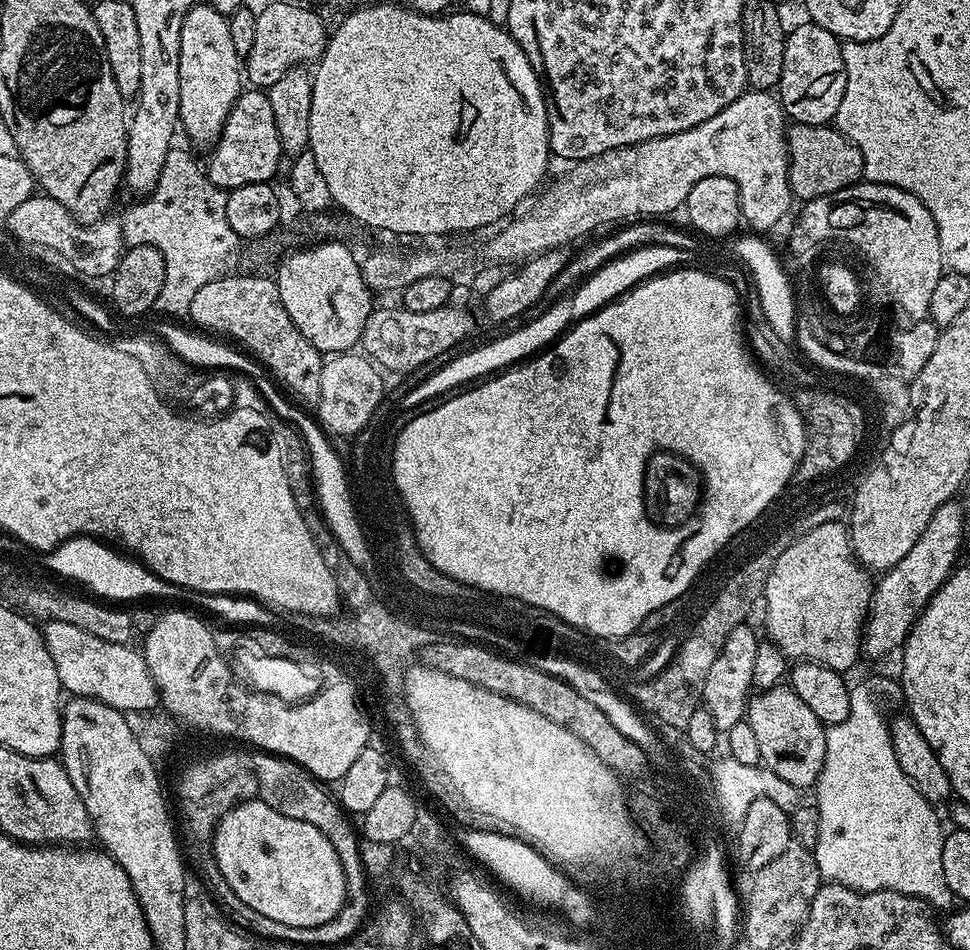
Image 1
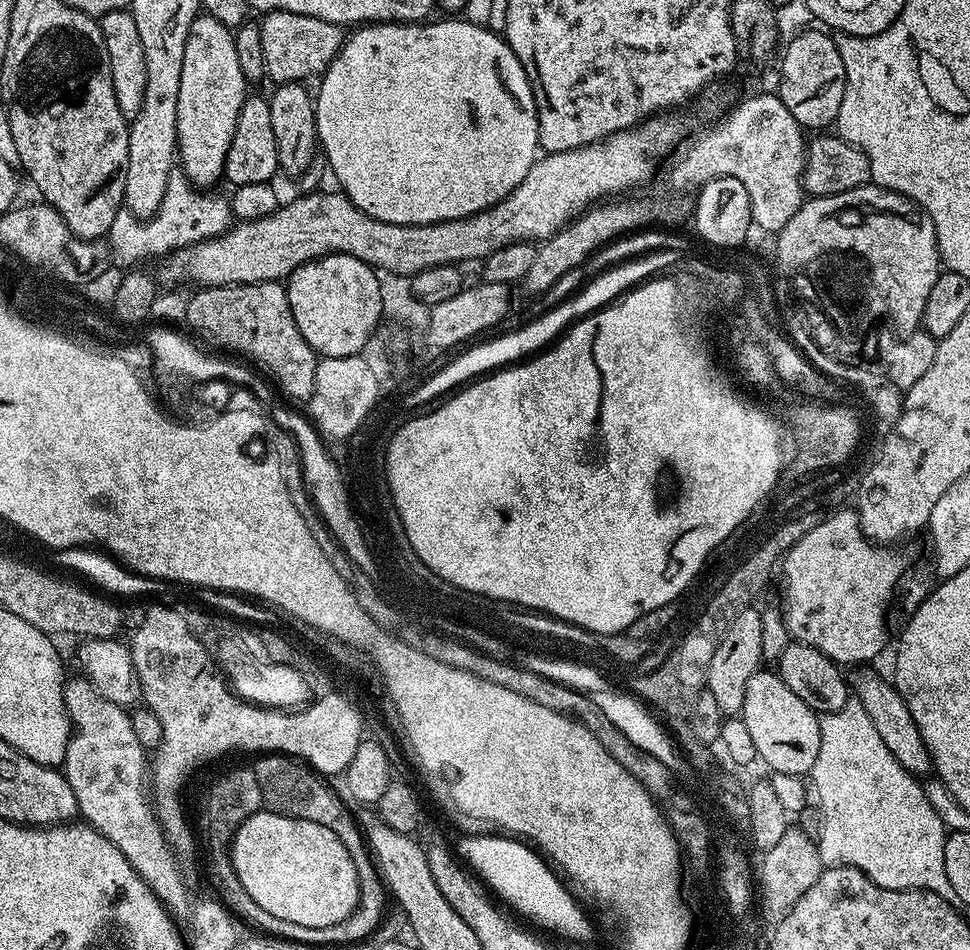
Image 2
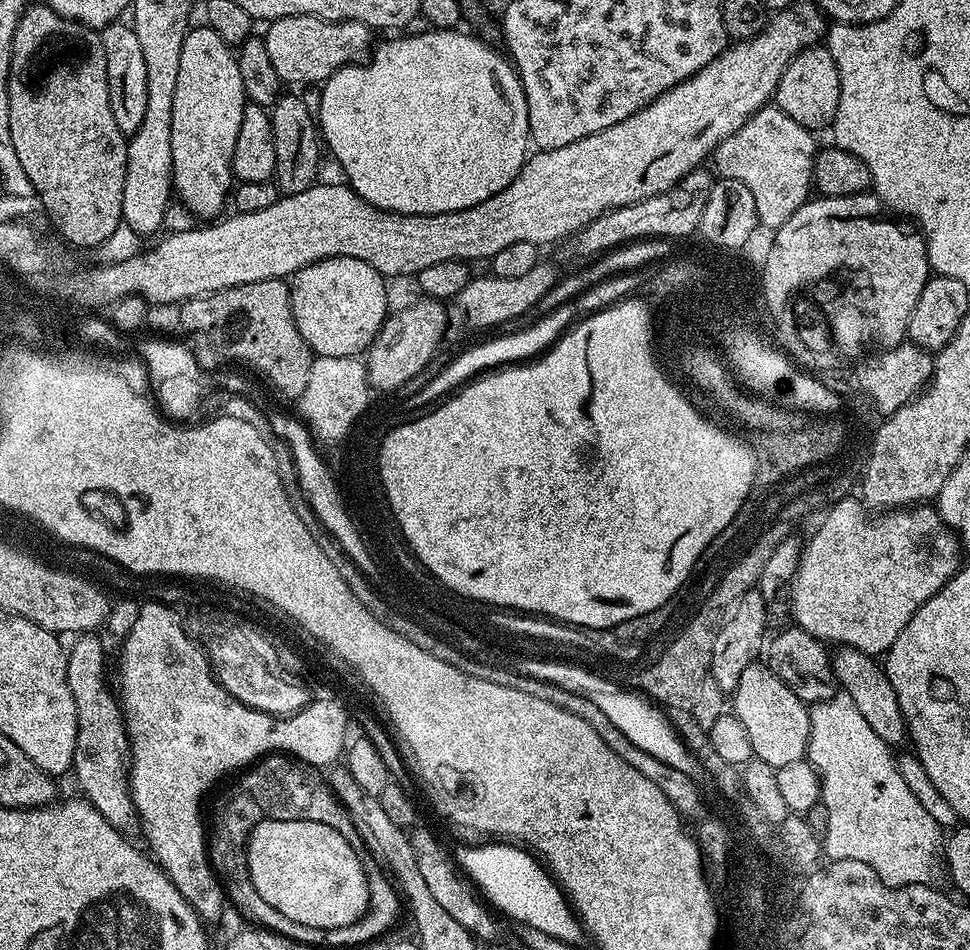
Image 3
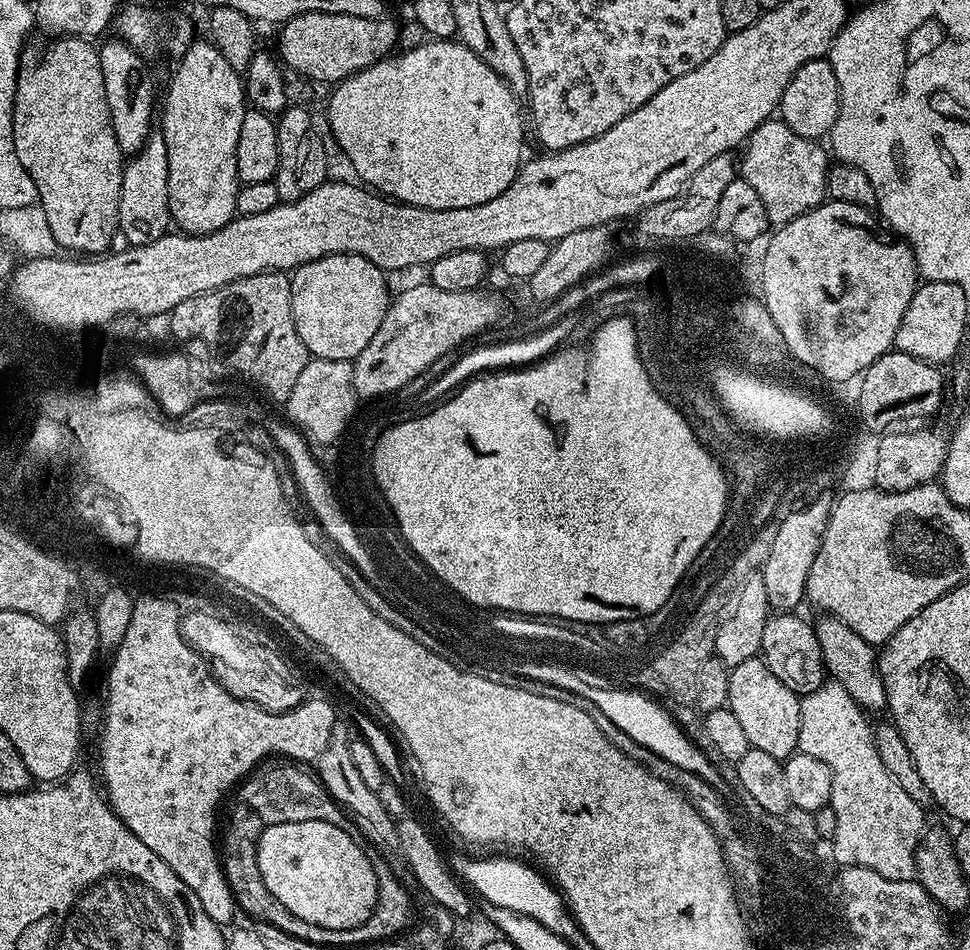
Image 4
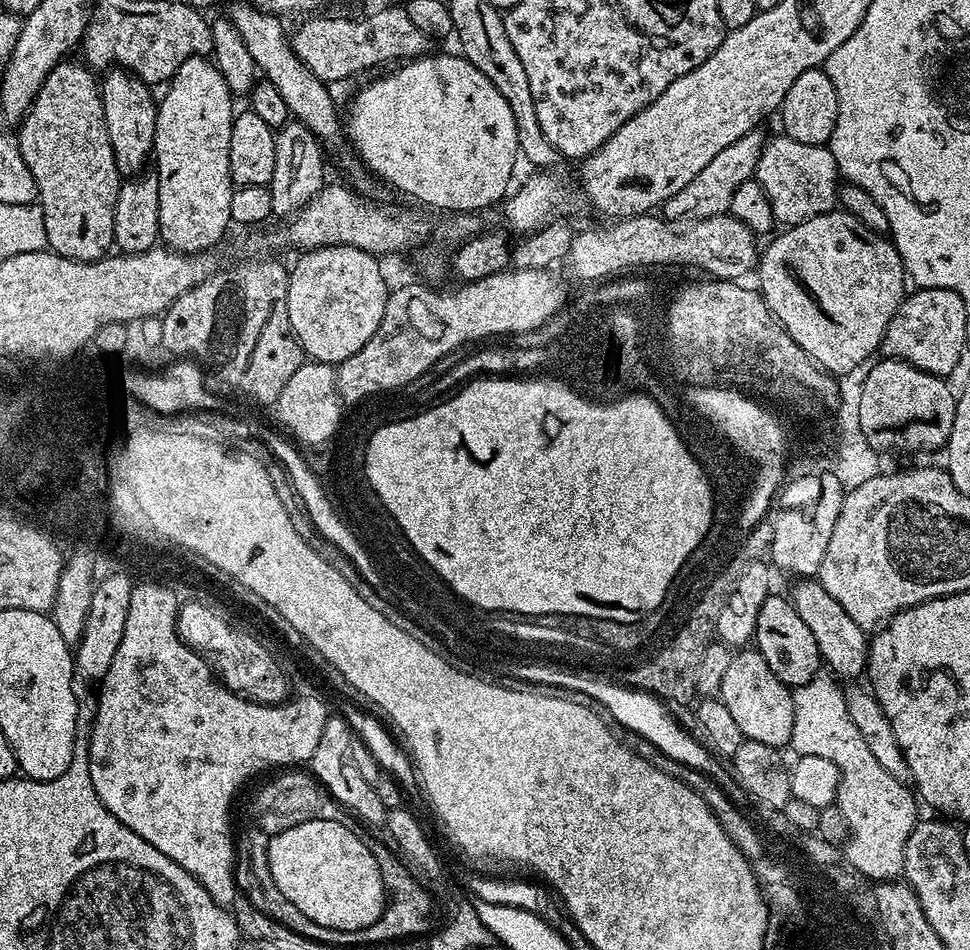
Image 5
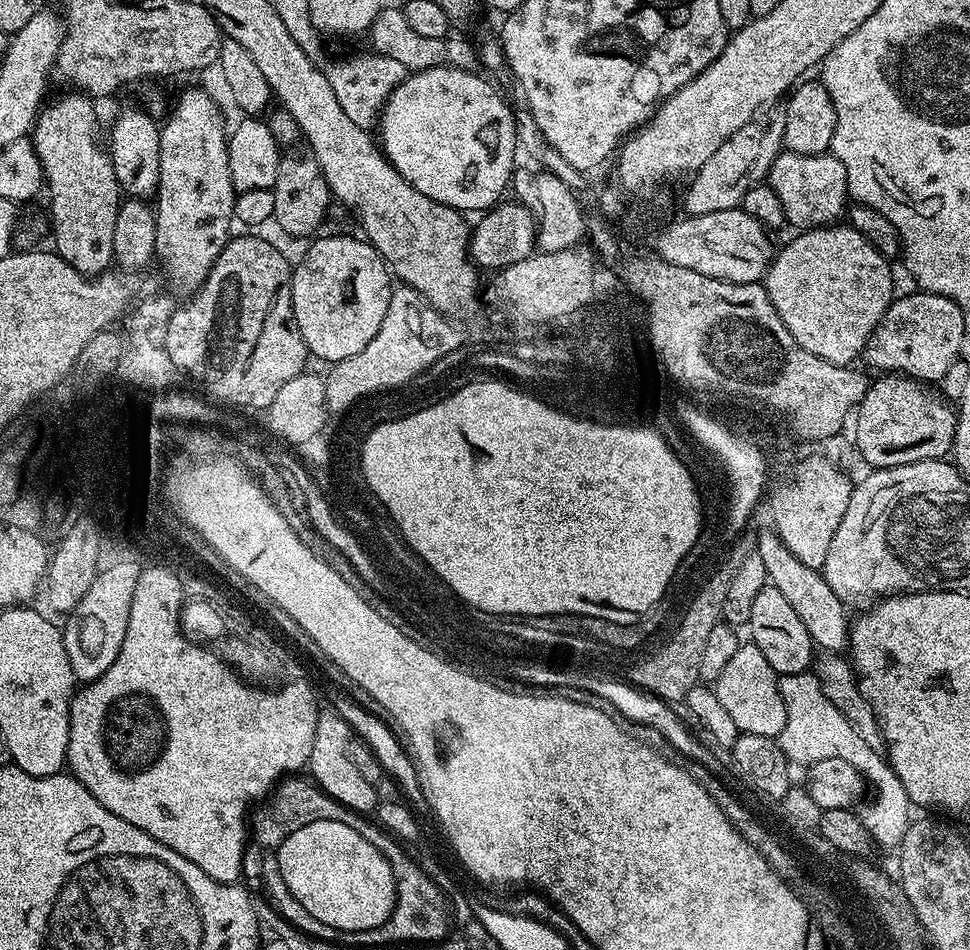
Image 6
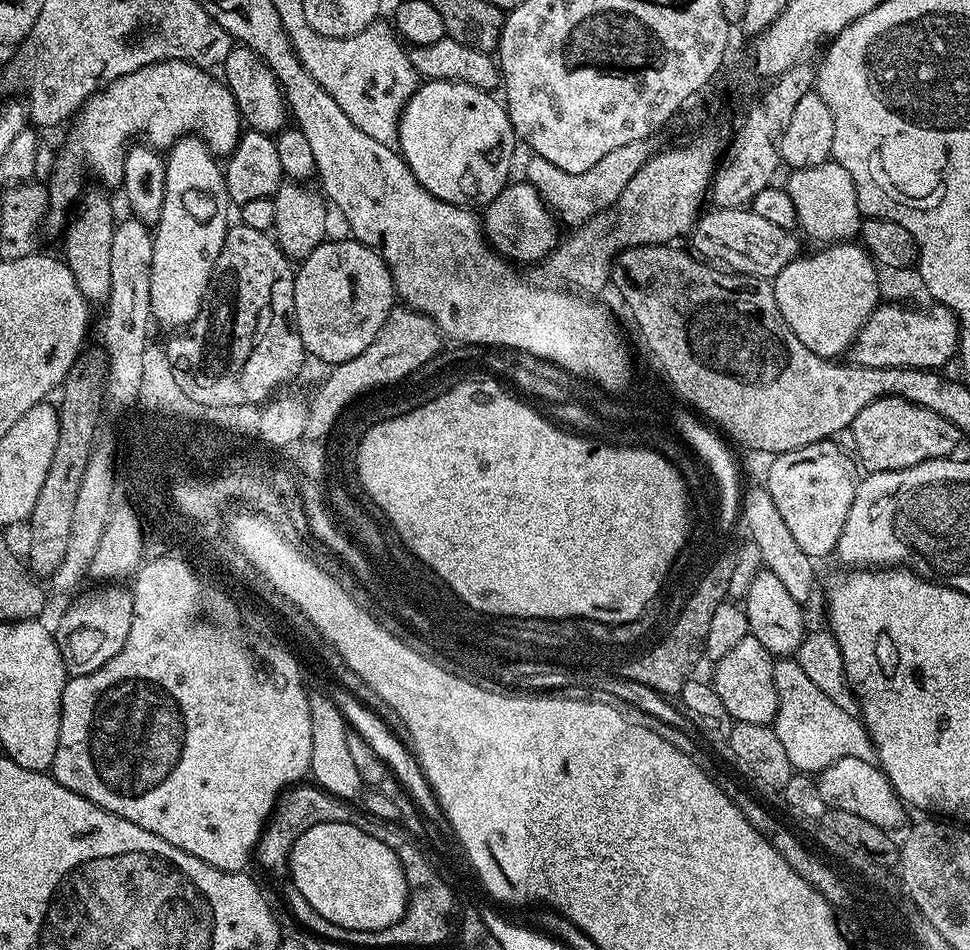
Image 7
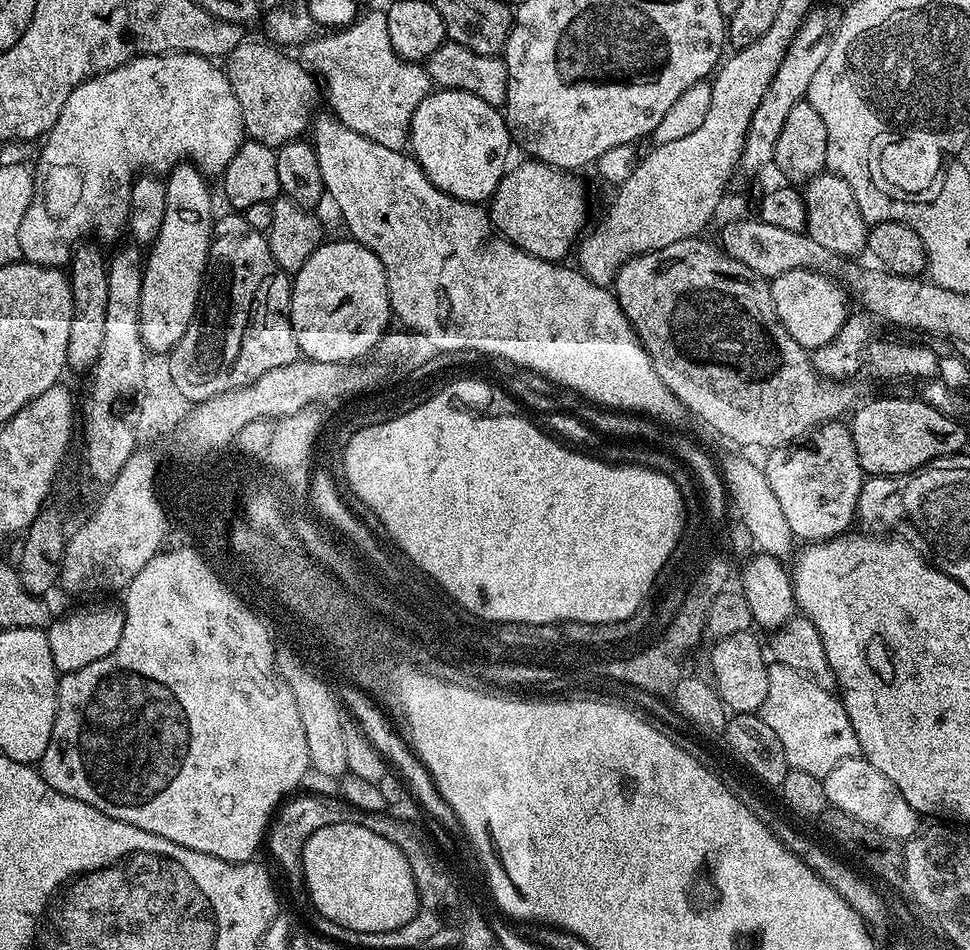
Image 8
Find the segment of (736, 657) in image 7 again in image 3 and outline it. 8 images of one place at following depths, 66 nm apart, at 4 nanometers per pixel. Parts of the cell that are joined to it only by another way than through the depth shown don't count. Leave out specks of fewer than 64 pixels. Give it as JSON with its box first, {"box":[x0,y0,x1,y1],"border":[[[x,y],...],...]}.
{"box":[730,662,810,769],"border":[[[755,662],[743,670],[736,690],[731,693],[730,708],[740,719],[742,726],[746,726],[746,734],[750,734],[750,746],[755,759],[766,762],[774,769],[805,759],[810,738],[809,705],[800,700],[798,694],[794,694],[789,684],[778,673],[773,672],[767,663]]]}

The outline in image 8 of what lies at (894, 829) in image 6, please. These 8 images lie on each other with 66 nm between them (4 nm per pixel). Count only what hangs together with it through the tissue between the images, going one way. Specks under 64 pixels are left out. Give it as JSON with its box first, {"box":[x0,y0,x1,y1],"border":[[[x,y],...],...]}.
{"box":[760,662,860,777],"border":[[[775,662],[768,664],[766,702],[762,702],[760,717],[778,734],[786,762],[791,770],[806,770],[806,774],[823,777],[851,756],[860,756],[858,734],[850,726],[850,718],[839,695],[822,690],[818,682],[810,682],[798,670]]]}

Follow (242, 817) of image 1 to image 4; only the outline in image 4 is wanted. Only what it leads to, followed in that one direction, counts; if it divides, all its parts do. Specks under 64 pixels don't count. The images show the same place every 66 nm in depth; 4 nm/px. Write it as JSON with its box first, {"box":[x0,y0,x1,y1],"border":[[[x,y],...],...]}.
{"box":[257,822,378,930],"border":[[[282,822],[281,824],[269,824],[264,827],[261,832],[261,840],[257,844],[257,860],[258,870],[261,871],[262,881],[266,887],[274,894],[282,905],[286,906],[290,914],[301,920],[313,923],[314,926],[326,927],[328,930],[350,930],[362,926],[372,916],[373,910],[376,908],[376,899],[378,898],[378,882],[374,874],[374,866],[372,865],[372,857],[366,851],[363,843],[355,844],[353,833],[342,830],[338,826],[334,826],[330,822]]]}

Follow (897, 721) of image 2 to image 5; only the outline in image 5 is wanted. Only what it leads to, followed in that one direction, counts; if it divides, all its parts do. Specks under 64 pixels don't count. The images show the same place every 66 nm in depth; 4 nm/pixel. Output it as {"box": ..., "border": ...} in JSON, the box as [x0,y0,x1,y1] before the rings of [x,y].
{"box":[790,578,870,682],"border":[[[800,578],[795,582],[797,584],[793,586],[792,592],[790,591],[792,605],[794,610],[798,610],[798,618],[802,618],[802,622],[806,622],[810,634],[814,634],[814,642],[818,642],[820,658],[826,665],[827,671],[841,681],[848,680],[844,682],[855,681],[852,680],[855,676],[863,677],[868,666],[868,645],[870,643],[865,629],[860,628],[858,622],[854,622],[854,618],[850,618],[850,614],[846,614],[846,610],[842,610],[842,606],[838,606],[838,602],[834,602],[834,598],[830,598],[826,586],[822,586],[819,579]]]}

